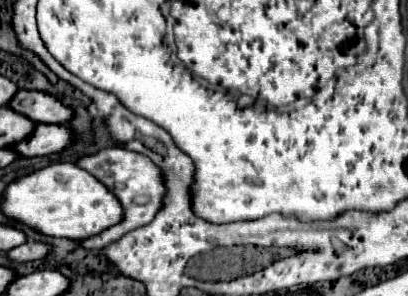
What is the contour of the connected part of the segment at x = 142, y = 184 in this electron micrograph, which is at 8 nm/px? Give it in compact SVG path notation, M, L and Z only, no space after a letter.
M111 147L111 149L101 149L97 153L85 155L81 159L75 161L75 165L83 167L85 171L89 171L93 177L97 177L111 193L115 193L115 197L119 199L119 203L123 205L123 221L111 229L103 229L103 233L97 233L95 237L87 237L81 239L79 245L83 249L101 249L105 245L109 245L111 241L117 241L121 235L125 235L127 231L133 231L137 227L147 225L155 213L161 207L161 199L165 195L165 185L163 185L163 175L161 169L157 165L151 163L151 159L147 159L145 155L127 151L123 147Z

